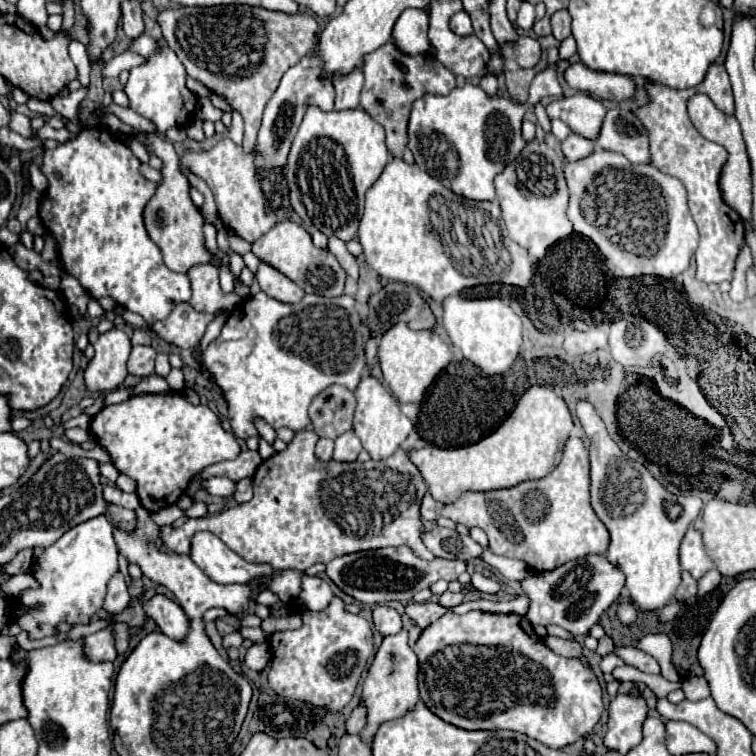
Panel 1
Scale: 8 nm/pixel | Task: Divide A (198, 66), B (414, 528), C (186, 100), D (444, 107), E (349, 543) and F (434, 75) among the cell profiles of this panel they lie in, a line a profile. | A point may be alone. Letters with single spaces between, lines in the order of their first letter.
A
B E
C
D
F

